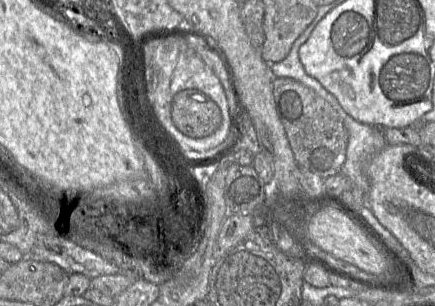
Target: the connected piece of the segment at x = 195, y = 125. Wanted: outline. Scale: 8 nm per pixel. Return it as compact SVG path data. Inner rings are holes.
M197 89L181 90L174 95L171 117L176 128L190 138L207 137L222 122L218 105Z

